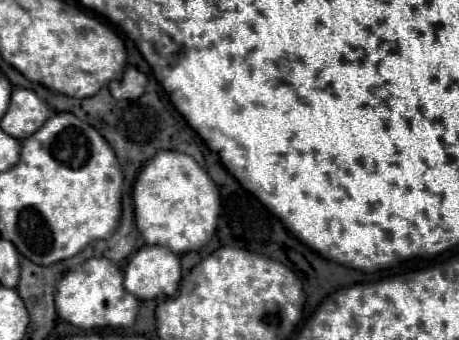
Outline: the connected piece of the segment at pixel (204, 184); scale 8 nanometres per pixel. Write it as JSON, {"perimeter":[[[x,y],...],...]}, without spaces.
{"perimeter":[[[160,151],[148,161],[134,185],[136,227],[148,245],[164,245],[174,253],[202,249],[216,231],[220,195],[208,173],[190,157],[178,151]]]}

